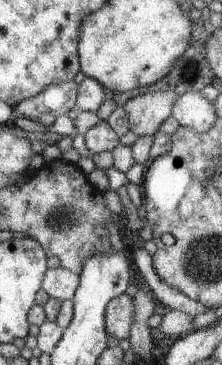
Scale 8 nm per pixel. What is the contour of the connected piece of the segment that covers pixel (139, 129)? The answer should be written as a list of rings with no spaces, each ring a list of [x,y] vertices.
[[[178,91],[151,92],[128,99],[122,108],[127,114],[130,130],[137,135],[155,135],[159,126],[171,116]]]

